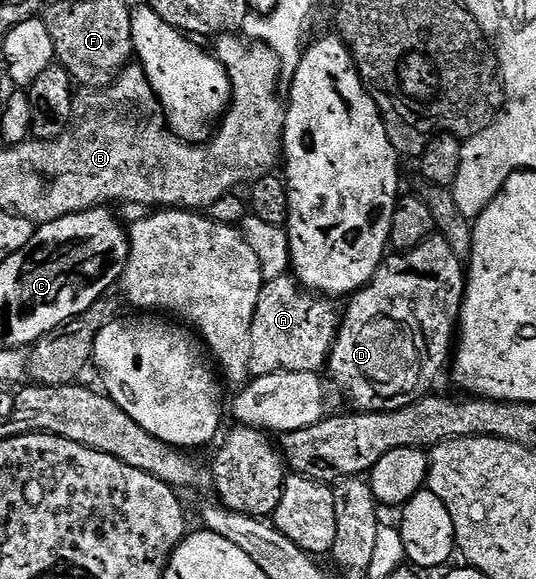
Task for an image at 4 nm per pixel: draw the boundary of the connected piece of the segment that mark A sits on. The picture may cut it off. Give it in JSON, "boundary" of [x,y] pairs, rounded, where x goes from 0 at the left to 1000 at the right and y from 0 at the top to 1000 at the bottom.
{"boundary":[[[541,475],[494,487],[470,551],[466,651],[537,641],[599,646],[610,636],[634,560],[634,534],[623,527],[618,515],[588,509]]]}

